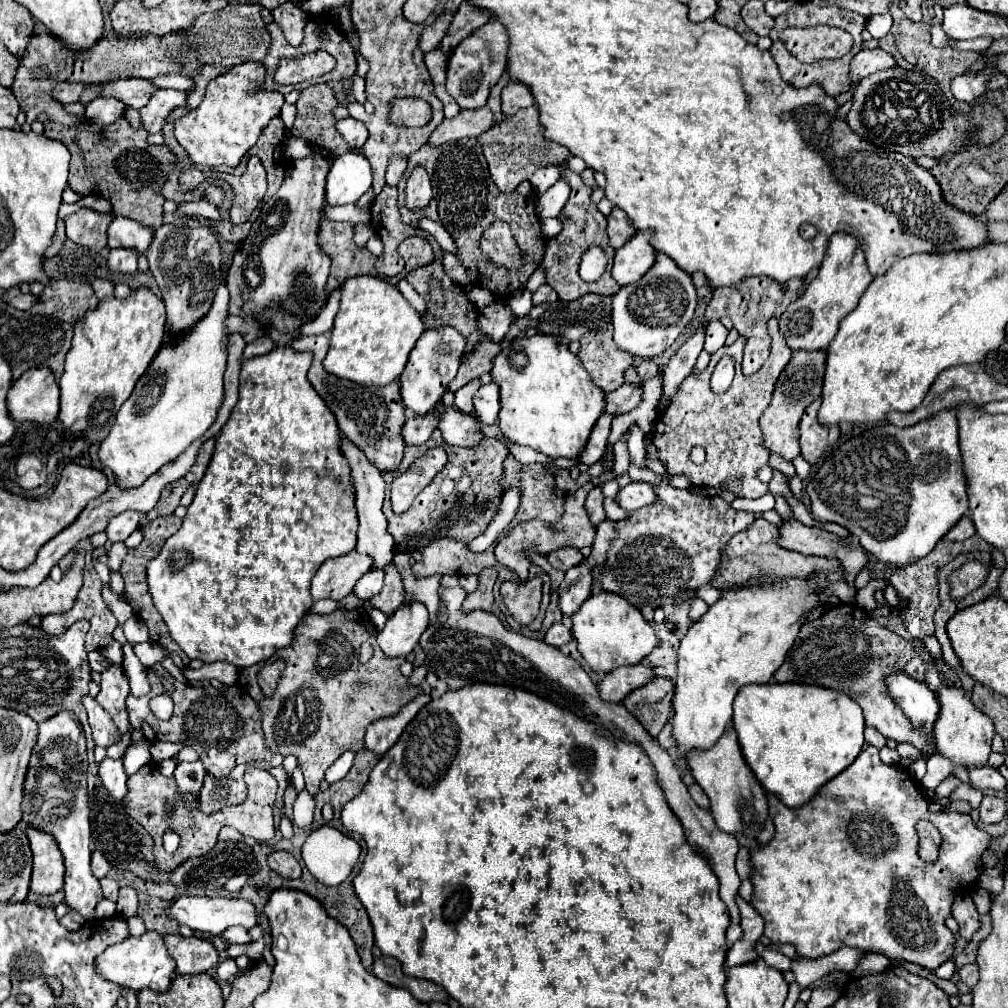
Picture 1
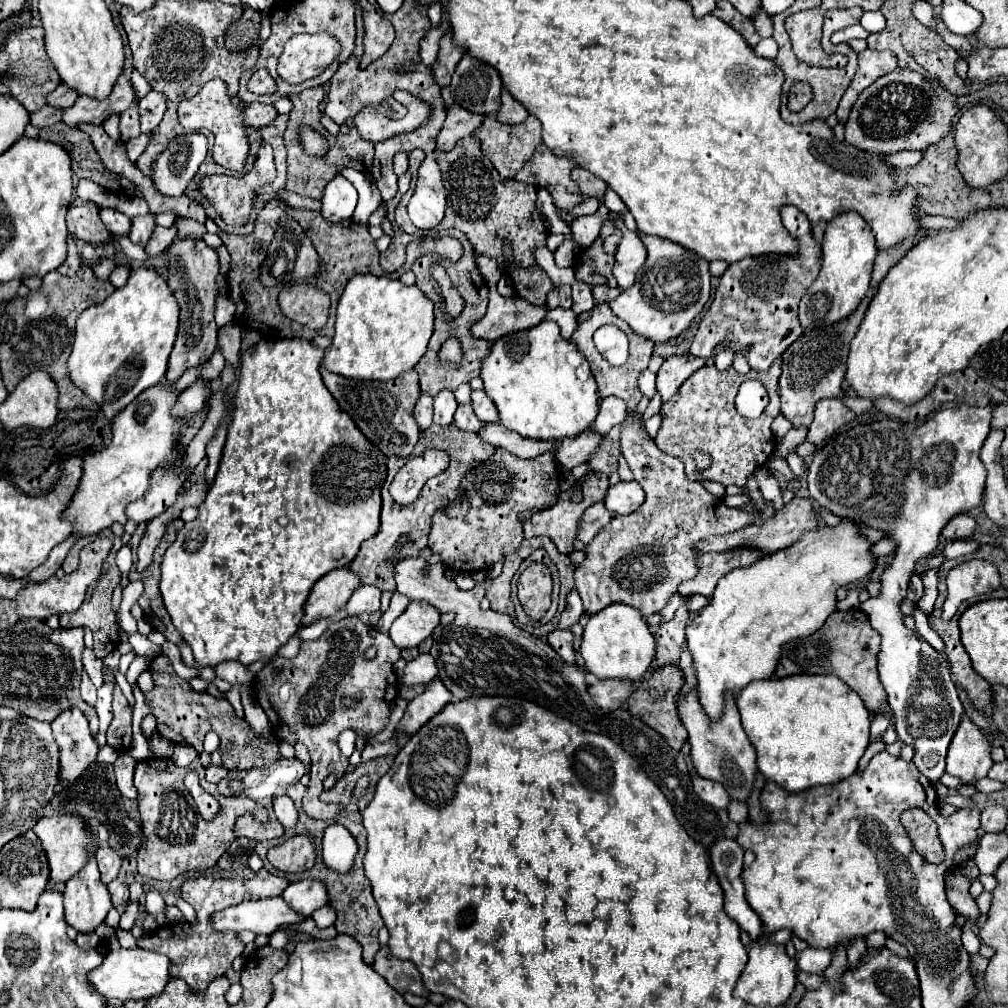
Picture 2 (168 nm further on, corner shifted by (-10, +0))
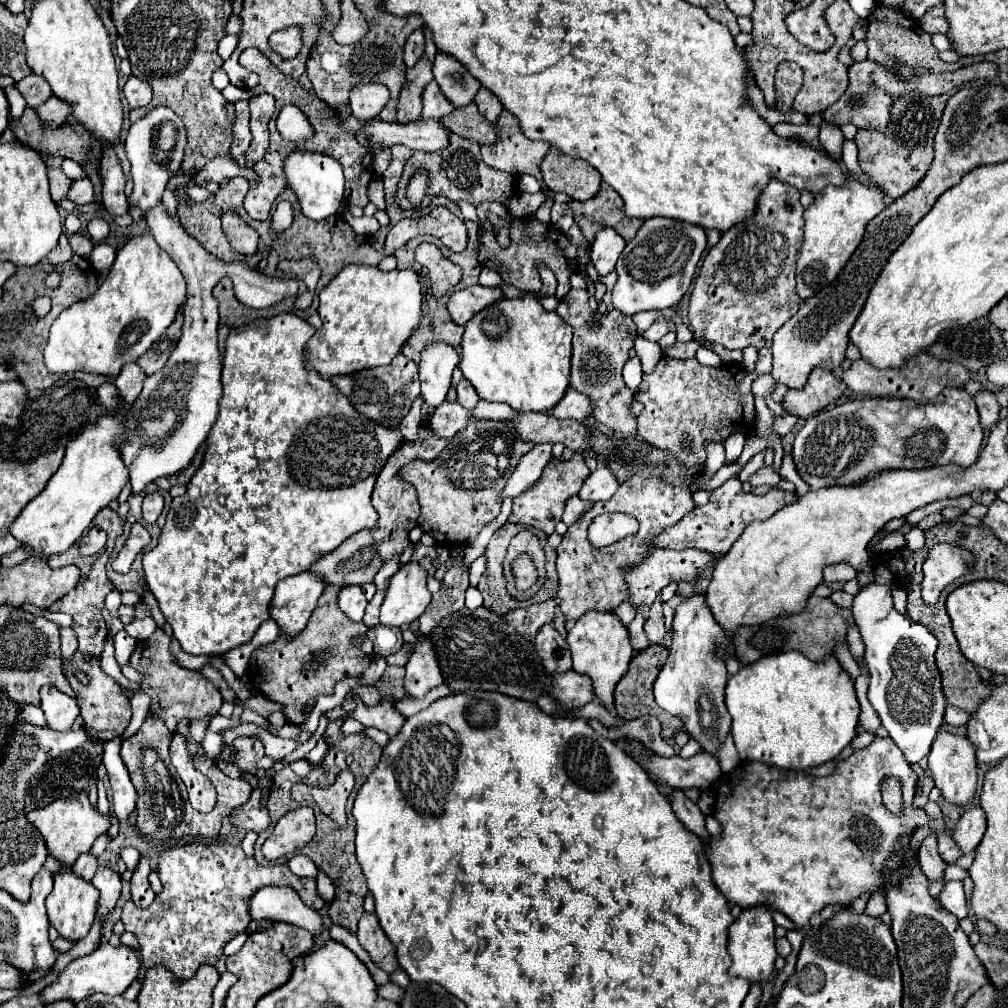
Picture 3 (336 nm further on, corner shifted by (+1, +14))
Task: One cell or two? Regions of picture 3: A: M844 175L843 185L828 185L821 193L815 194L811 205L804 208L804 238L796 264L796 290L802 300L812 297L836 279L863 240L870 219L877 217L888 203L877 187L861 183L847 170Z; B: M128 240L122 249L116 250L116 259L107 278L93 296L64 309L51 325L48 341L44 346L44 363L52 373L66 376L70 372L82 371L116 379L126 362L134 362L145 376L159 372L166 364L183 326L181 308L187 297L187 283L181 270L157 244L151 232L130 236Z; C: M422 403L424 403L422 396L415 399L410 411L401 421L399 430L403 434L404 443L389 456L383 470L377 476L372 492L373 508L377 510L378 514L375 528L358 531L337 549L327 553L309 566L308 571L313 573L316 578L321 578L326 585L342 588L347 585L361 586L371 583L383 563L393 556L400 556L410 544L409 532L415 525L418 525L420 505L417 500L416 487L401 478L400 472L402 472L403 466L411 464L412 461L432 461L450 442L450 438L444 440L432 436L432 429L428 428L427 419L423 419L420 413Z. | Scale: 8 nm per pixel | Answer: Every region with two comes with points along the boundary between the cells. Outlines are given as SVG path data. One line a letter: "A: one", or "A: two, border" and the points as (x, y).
A: one
B: two, border (180, 309), (166, 330), (133, 361)
C: two, border (423, 419), (418, 429), (417, 438), (409, 443), (404, 442)

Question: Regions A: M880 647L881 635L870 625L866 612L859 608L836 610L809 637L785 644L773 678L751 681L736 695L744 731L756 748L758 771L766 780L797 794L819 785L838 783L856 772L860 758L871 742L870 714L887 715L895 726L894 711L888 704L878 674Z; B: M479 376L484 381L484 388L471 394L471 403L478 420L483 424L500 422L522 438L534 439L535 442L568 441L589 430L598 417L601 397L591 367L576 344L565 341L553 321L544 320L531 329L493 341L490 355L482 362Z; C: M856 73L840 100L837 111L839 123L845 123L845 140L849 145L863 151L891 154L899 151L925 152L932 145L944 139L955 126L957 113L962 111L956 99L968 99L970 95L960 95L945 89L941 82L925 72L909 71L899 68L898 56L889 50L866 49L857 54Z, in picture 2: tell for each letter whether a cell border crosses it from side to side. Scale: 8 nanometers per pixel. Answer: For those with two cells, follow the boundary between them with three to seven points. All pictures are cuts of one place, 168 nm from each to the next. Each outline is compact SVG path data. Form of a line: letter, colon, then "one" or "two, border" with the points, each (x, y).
A: two, border (773, 678), (790, 676), (797, 673), (834, 675), (841, 678), (859, 696), (869, 714)
B: two, border (482, 390), (494, 403), (499, 421)
C: two, border (898, 68), (879, 76), (857, 97), (851, 106), (845, 122)

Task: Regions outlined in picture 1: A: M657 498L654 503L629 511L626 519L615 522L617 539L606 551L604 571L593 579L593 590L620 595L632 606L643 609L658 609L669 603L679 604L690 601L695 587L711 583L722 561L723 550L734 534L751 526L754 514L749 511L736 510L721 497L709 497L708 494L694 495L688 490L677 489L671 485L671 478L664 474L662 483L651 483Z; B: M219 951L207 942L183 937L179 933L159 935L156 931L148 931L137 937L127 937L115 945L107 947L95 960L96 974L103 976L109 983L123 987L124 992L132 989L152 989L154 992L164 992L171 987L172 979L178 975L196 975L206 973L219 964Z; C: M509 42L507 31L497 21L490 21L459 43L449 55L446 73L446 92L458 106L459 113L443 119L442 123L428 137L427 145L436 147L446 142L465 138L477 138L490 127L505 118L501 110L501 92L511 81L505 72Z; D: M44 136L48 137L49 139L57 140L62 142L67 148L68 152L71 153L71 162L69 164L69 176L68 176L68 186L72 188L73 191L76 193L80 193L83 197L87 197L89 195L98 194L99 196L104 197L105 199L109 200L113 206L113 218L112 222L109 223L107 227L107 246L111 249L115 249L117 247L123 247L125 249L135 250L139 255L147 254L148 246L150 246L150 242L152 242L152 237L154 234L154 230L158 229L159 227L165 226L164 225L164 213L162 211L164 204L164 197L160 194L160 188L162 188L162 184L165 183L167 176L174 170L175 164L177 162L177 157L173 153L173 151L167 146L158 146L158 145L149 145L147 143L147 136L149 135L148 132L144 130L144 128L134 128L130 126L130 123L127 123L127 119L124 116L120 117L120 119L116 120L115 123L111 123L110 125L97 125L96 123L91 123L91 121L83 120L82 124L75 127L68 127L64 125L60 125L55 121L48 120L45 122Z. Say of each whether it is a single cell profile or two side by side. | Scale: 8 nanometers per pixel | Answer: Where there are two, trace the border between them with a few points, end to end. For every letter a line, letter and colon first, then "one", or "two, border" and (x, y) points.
A: one
B: two, border (163, 936), (163, 945), (175, 963), (175, 973)
C: two, border (505, 72), (491, 87), (486, 102), (483, 105), (478, 108), (463, 108), (461, 110)
D: two, border (115, 216), (120, 215), (132, 218), (153, 230)

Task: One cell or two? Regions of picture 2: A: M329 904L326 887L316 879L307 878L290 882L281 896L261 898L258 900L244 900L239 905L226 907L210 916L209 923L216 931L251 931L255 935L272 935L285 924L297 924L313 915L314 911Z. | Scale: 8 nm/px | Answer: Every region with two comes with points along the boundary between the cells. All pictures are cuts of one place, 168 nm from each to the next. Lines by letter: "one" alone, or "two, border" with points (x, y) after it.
A: two, border (281, 896), (287, 904), (304, 918)

